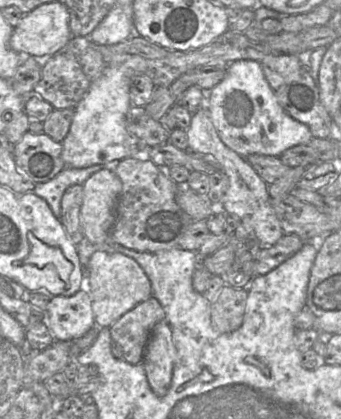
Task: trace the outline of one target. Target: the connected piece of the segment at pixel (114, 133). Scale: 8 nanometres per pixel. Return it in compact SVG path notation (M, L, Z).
M120 65L120 66L106 66L103 70L103 72L100 74L98 78L95 80L91 81L89 89L85 96L82 98L82 100L77 104L77 106L74 109L74 116L73 120L70 126L70 129L62 141L62 159L65 163L66 168L87 168L93 165L97 164L105 164L108 162L112 161L120 161L125 158L129 158L129 137L131 136L126 128L126 114L128 112L128 109L132 105L131 100L130 100L130 86L131 86L131 81L132 78L134 77L135 74L140 74L134 72L130 67L125 66L125 65Z

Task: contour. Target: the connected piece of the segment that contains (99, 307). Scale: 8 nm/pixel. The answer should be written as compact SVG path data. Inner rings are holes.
M93 253L85 274L85 288L91 296L95 325L100 328L110 328L125 313L152 297L151 283L143 269L135 260L121 253Z

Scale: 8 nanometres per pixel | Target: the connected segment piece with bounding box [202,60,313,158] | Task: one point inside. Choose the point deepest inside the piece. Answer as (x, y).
(244, 110)

